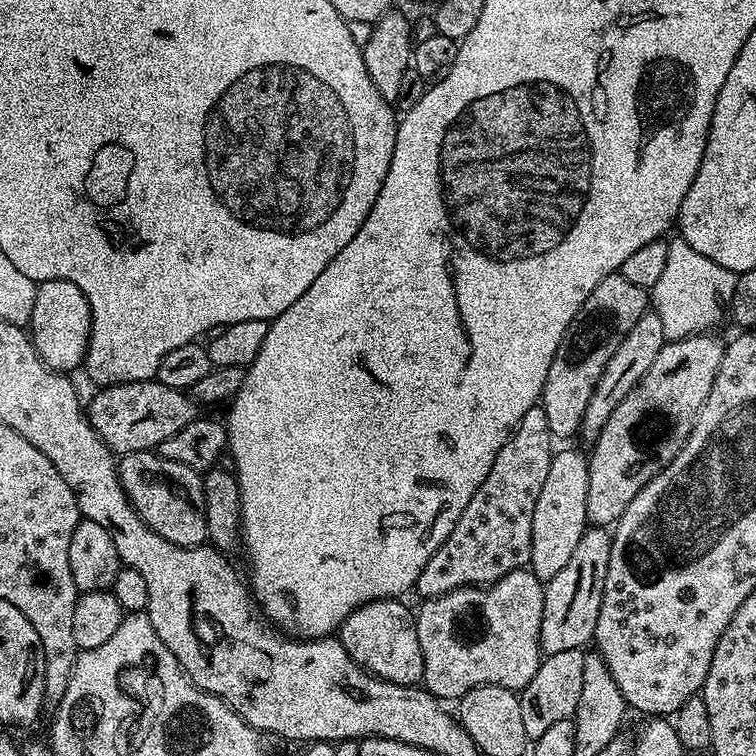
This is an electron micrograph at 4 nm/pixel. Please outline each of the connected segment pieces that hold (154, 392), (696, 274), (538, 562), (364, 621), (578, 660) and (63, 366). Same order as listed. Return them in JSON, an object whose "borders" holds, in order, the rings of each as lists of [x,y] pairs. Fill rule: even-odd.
{"borders":[[[[155,378],[129,384],[110,384],[101,387],[97,392],[100,393],[89,404],[87,401],[86,415],[88,421],[92,423],[93,430],[104,439],[104,445],[114,454],[159,449],[160,444],[166,442],[166,438],[178,434],[178,430],[182,430],[182,426],[186,426],[194,419],[193,401],[181,389],[166,386]]],[[[672,239],[667,241],[666,266],[650,290],[650,308],[662,318],[665,341],[699,336],[715,329],[712,327],[723,316],[725,319],[729,311],[737,277],[737,273],[726,270],[726,266],[718,266],[718,262],[710,262],[710,258],[698,254],[686,241]]],[[[564,448],[553,455],[550,474],[534,505],[534,530],[530,534],[530,558],[527,567],[541,581],[547,582],[570,562],[582,534],[590,527],[586,514],[586,490],[590,487],[588,456],[576,448]]],[[[400,598],[391,600],[372,600],[363,604],[358,610],[351,612],[338,629],[340,645],[358,662],[360,668],[365,668],[372,675],[389,680],[395,684],[419,685],[424,679],[424,659],[422,658],[422,646],[418,646],[418,630],[413,609],[404,605],[405,601]]],[[[584,648],[561,650],[559,654],[547,654],[541,659],[534,678],[518,695],[522,706],[522,726],[529,741],[535,742],[550,730],[550,726],[563,720],[573,719],[578,710],[578,697],[582,694],[582,662],[586,655]]],[[[46,280],[37,287],[34,314],[30,321],[30,339],[46,367],[65,374],[71,373],[71,368],[79,369],[88,349],[91,329],[92,315],[86,294],[82,294],[74,282]]]]}

